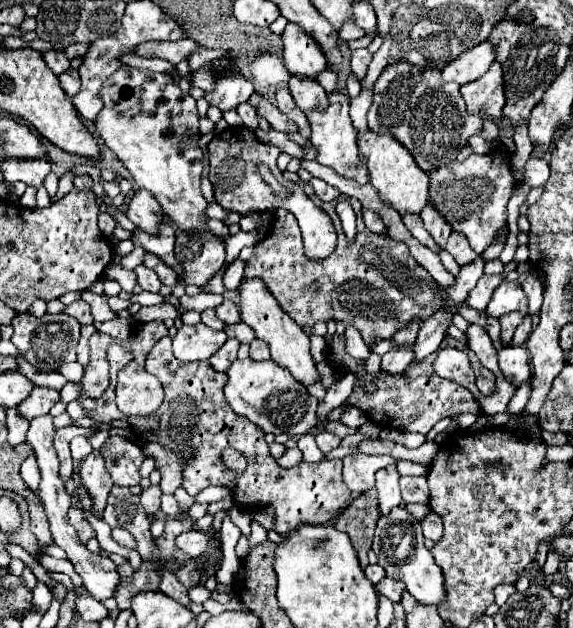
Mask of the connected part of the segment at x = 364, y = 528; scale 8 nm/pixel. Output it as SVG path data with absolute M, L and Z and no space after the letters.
M372 489L364 495L360 495L358 499L354 499L354 503L350 503L336 519L336 527L350 535L352 545L358 551L358 559L360 559L362 567L368 565L366 553L372 547L372 537L374 537L378 517L380 517L378 515L378 497L376 497L376 491Z

